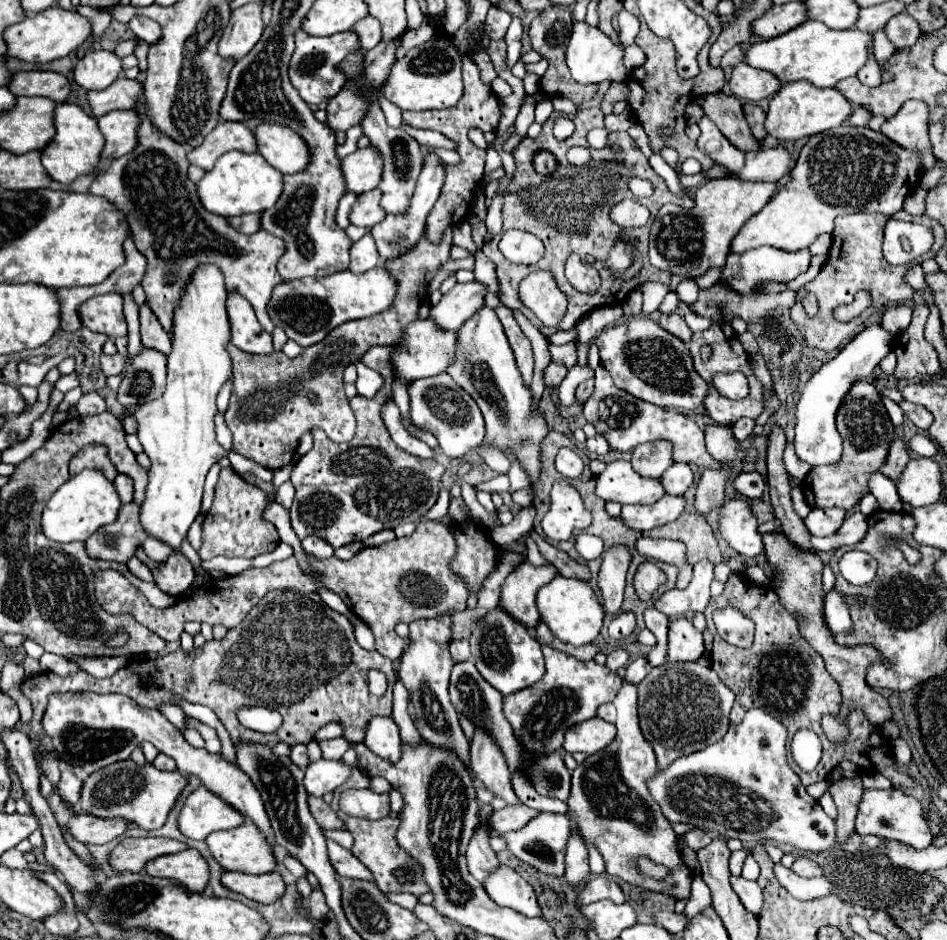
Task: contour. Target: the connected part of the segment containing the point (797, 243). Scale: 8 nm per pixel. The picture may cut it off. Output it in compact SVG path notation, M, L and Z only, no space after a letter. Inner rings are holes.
M847 123L835 129L827 129L827 133L819 133L807 139L797 159L797 165L791 171L791 179L785 185L785 191L777 191L771 197L771 201L755 217L751 217L747 225L743 225L743 229L731 241L731 251L743 253L747 249L761 247L761 245L771 245L771 247L785 249L785 251L797 251L797 249L809 247L823 233L832 234L833 221L839 215L871 211L871 213L883 213L887 217L893 217L897 211L901 211L907 195L911 195L919 187L921 177L923 177L921 153L909 151L893 143L883 133L873 131L871 127L851 127ZM905 173L911 173L913 187L897 189L897 177L907 177Z

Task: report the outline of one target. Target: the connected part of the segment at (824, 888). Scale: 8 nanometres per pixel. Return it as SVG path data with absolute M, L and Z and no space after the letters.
M775 863L773 871L775 871L775 877L779 879L779 883L797 899L817 899L817 897L831 893L831 883L823 877L819 877L819 879L797 877L791 869L783 867L781 863Z

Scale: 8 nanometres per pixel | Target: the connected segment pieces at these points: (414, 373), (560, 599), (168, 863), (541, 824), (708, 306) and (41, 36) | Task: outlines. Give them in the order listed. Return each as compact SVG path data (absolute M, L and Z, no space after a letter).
M431 317L423 319L423 321L415 321L407 327L403 345L399 349L395 349L395 383L393 385L393 397L395 397L395 405L399 407L401 416L408 419L412 425L410 418L410 400L405 387L405 381L408 379L421 379L421 377L433 377L439 373L447 371L447 365L451 365L451 361L455 359L455 331L445 331L439 329L435 325L435 321L431 321Z
M557 575L551 583L547 583L539 589L537 607L539 607L543 621L549 625L551 633L571 645L593 643L599 637L599 631L603 627L605 609L599 603L593 589L581 579L567 579L563 575Z
M197 849L157 857L147 863L145 871L153 877L175 879L191 891L203 891L209 883L209 865Z
M539 813L535 819L531 819L523 829L513 833L501 833L501 839L507 841L507 849L521 859L523 863L531 865L533 869L563 877L565 873L565 849L567 849L567 837L571 837L571 821L567 815L555 815L555 813Z
M715 283L709 289L699 291L699 299L689 305L693 313L707 317L713 323L729 321L731 317L743 317L747 323L755 323L767 313L779 311L781 307L791 309L797 293L787 289L779 295L759 295L759 297L739 297L739 293L731 293L727 285Z
M61 7L45 9L35 17L27 17L25 21L7 27L5 31L5 41L9 47L7 55L29 63L49 63L53 59L65 57L79 45L83 45L89 37L91 37L91 19L73 11L65 11Z

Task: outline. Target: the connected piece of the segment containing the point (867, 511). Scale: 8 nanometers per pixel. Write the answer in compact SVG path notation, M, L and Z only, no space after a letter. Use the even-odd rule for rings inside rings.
M867 493L862 497L859 506L860 511L867 517L879 510L879 504L871 493Z

